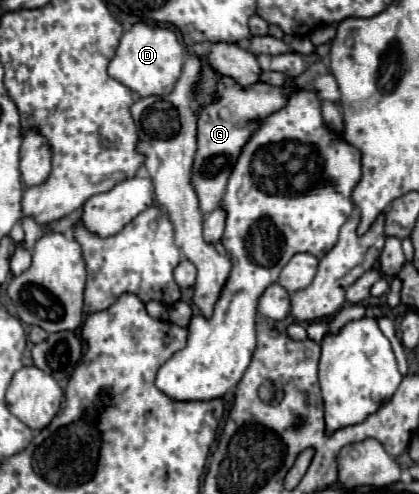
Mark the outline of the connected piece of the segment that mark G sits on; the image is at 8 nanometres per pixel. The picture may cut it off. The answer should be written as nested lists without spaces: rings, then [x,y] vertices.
[[[218,75],[218,103],[202,105],[198,109],[198,147],[192,167],[192,183],[198,195],[202,215],[214,211],[224,193],[226,181],[232,173],[232,167],[240,155],[242,145],[248,141],[252,131],[258,127],[258,121],[286,105],[286,89],[272,85],[250,85],[240,87],[234,79]]]

